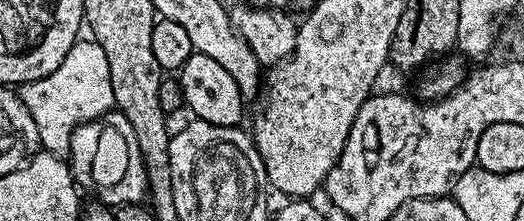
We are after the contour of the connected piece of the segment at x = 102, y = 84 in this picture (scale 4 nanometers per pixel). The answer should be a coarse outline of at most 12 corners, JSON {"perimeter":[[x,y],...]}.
{"perimeter":[[77,40],[18,90],[47,153],[114,106],[106,52]]}

